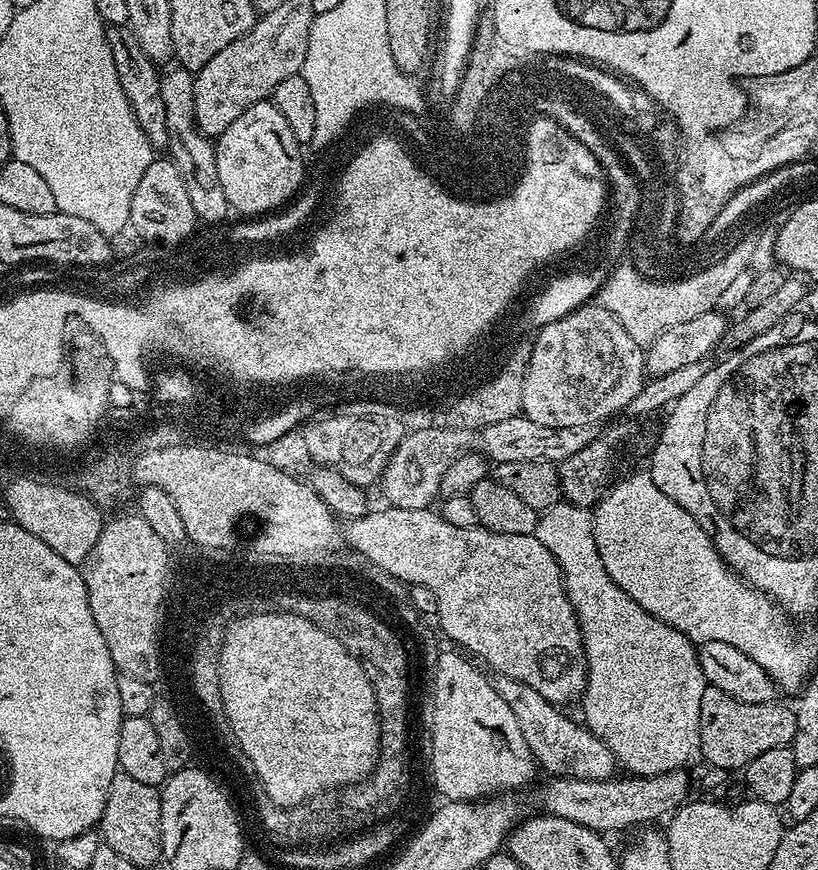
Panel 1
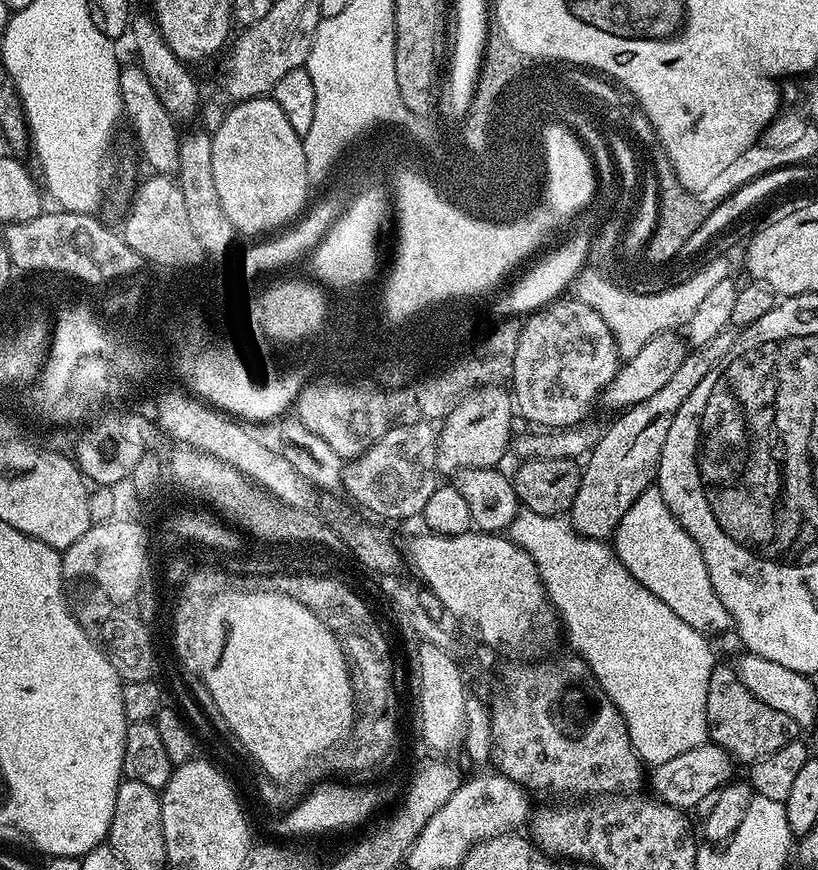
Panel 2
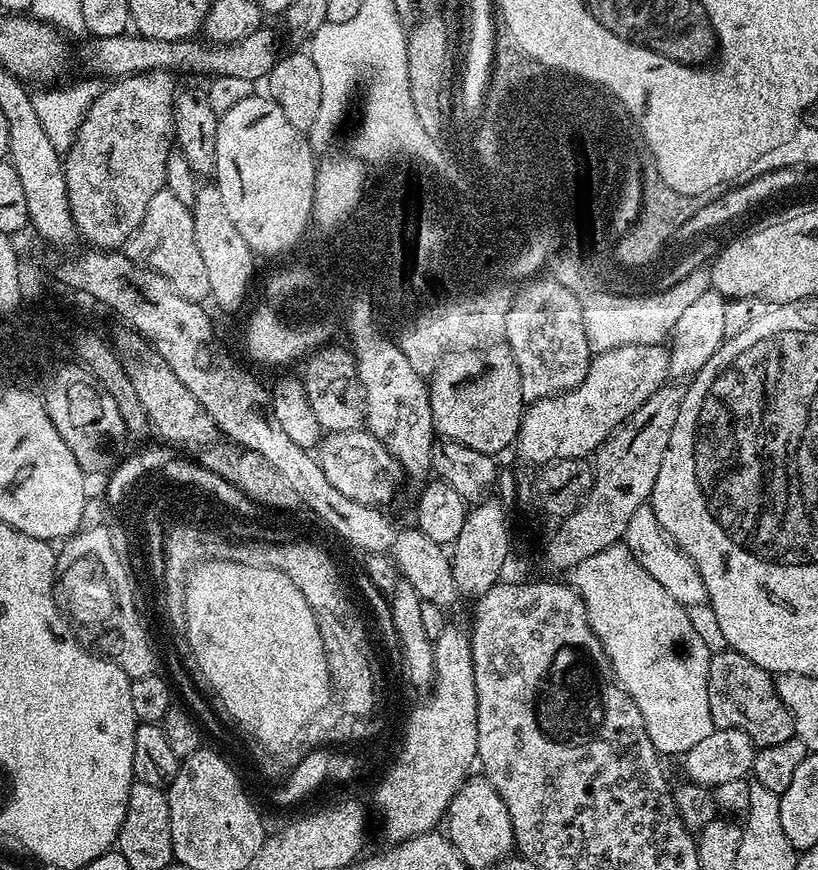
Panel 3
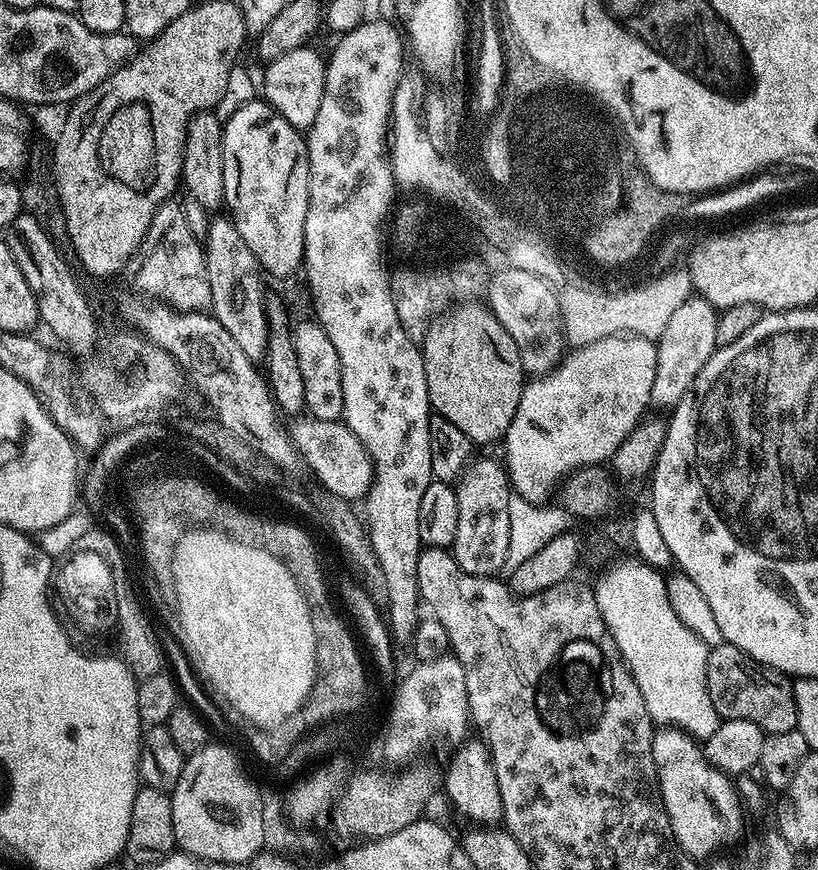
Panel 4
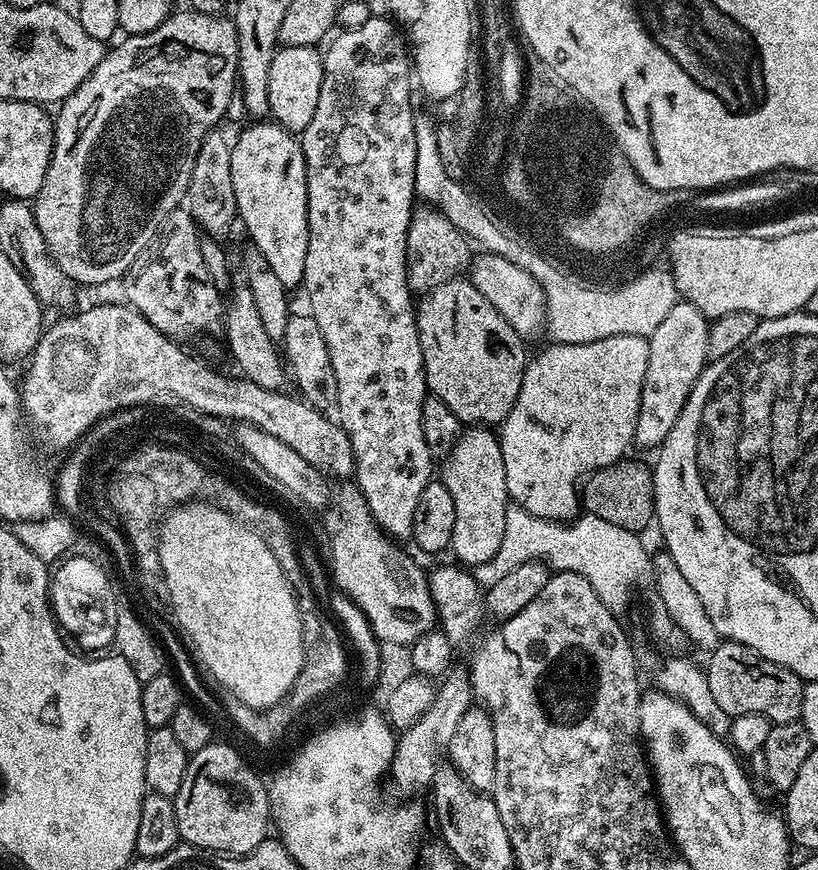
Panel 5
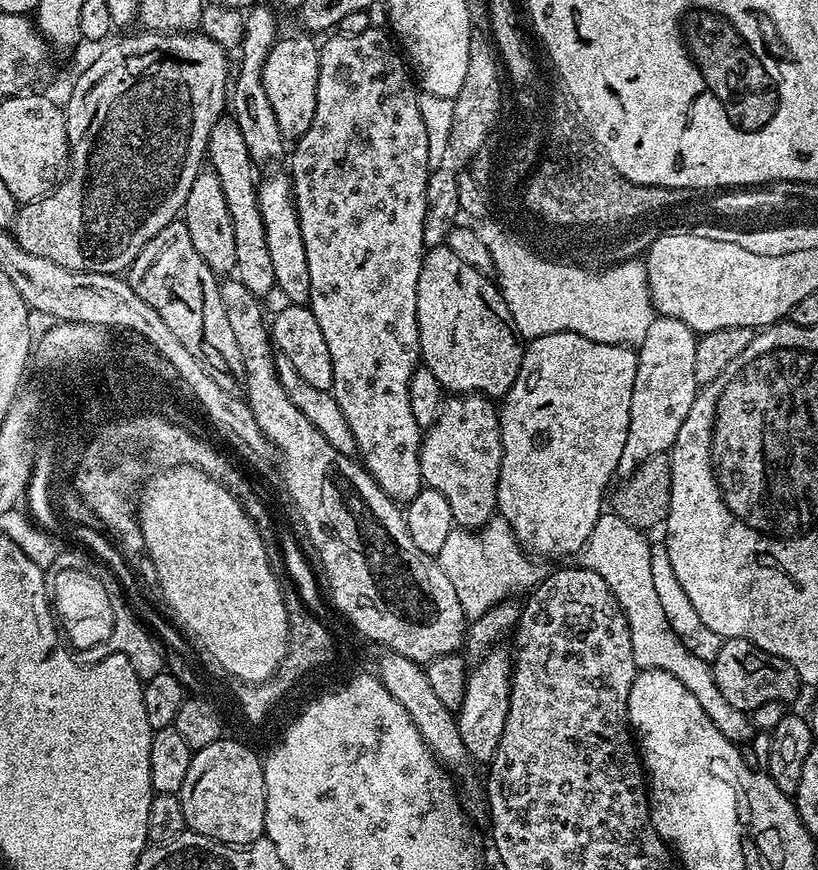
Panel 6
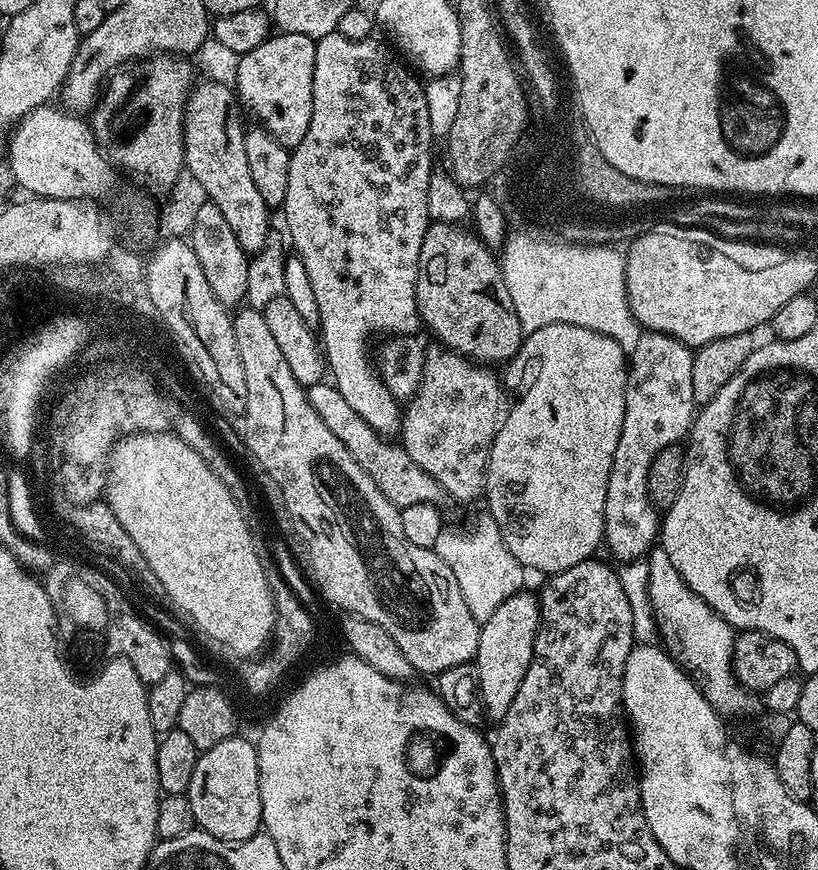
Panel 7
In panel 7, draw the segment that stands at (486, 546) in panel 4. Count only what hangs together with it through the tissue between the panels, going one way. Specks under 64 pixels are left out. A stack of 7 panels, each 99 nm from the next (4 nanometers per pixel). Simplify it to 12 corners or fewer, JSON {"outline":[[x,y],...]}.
{"outline":[[436,346],[399,443],[456,500],[484,496],[491,367]]}

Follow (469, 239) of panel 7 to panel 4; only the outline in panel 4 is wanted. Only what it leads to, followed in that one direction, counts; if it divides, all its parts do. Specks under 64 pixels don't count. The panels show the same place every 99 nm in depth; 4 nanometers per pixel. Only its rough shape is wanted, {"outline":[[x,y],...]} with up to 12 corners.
{"outline":[[487,307],[428,341],[431,411],[503,441],[526,383]]}

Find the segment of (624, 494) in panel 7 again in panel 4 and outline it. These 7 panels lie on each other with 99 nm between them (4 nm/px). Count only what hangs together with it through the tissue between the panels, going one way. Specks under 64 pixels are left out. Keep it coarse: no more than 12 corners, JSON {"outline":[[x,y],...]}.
{"outline":[[693,294],[656,344],[653,405],[671,409],[718,347],[716,307]]}

